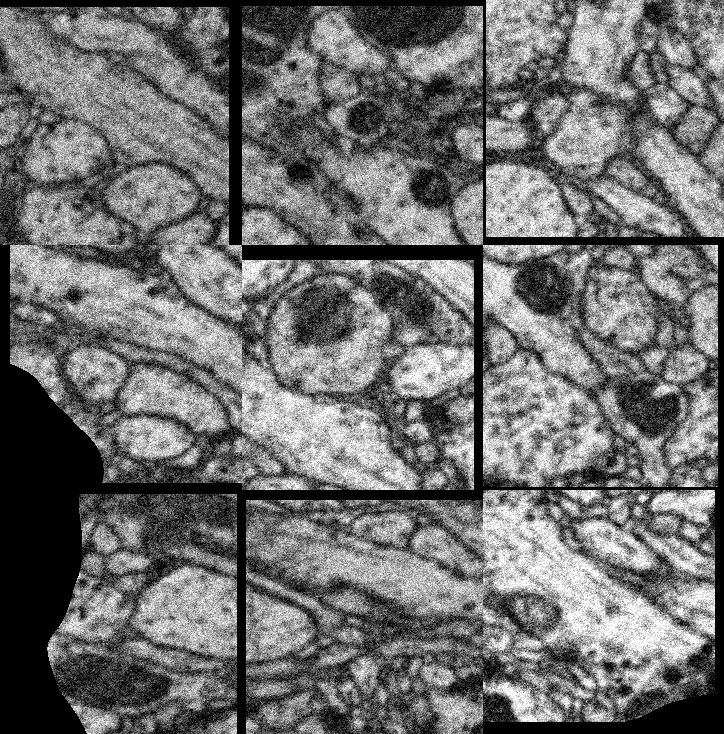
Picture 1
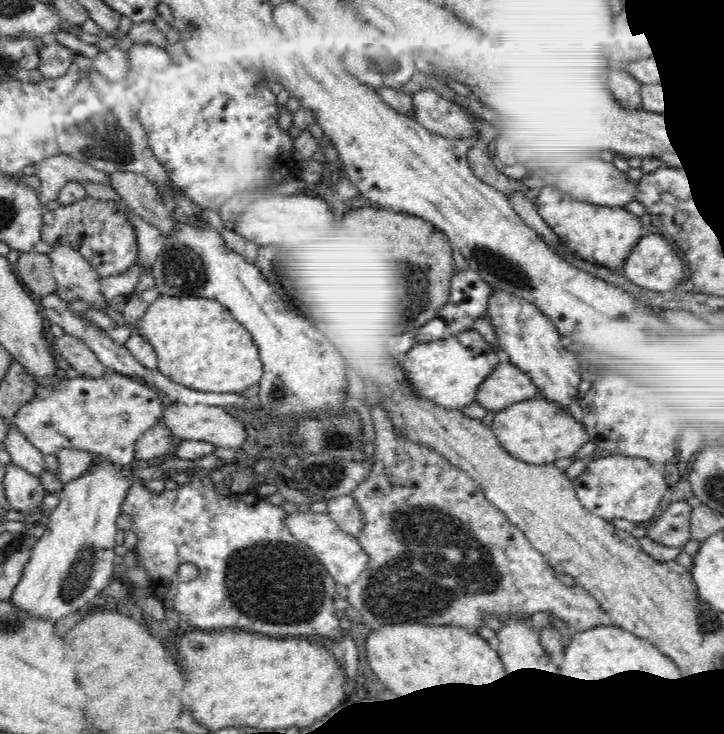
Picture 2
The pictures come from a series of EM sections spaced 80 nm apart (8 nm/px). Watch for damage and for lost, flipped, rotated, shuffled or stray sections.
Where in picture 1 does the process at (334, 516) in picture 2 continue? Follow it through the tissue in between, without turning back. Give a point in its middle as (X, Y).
(337, 84)

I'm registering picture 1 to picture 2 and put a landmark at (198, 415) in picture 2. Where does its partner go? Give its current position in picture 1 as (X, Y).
(513, 140)

